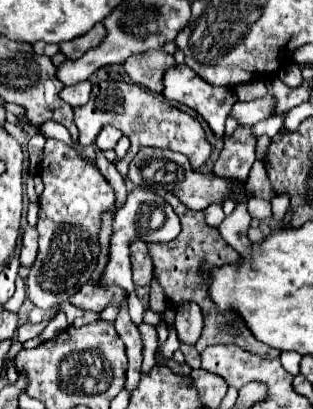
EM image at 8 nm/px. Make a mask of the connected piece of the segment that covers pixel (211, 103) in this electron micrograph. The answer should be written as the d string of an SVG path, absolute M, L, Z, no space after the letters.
M173 64L171 68L165 70L165 76L163 76L163 92L161 92L167 100L173 100L173 102L181 102L181 104L187 104L189 108L197 110L205 122L211 126L211 130L217 134L217 136L223 136L223 128L225 128L225 120L229 116L229 110L231 106L237 102L237 94L231 90L231 88L221 88L221 86L211 86L207 84L203 78L199 78L189 66L185 64Z

